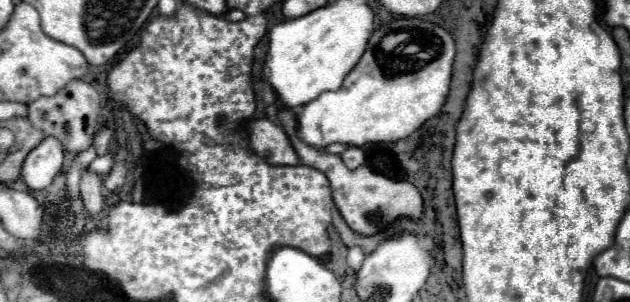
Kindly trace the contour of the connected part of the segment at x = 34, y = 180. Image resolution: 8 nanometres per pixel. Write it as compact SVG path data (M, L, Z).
M46 137L24 159L20 179L28 185L28 189L44 191L54 181L54 177L60 173L62 161L64 161L64 147L60 147L56 139Z

